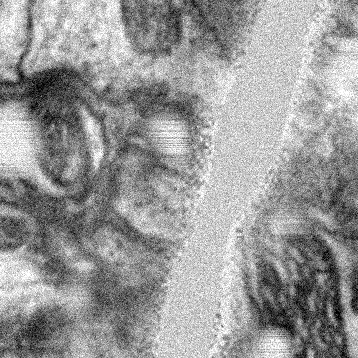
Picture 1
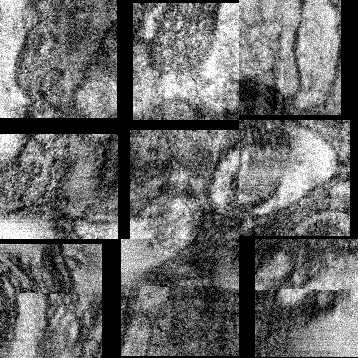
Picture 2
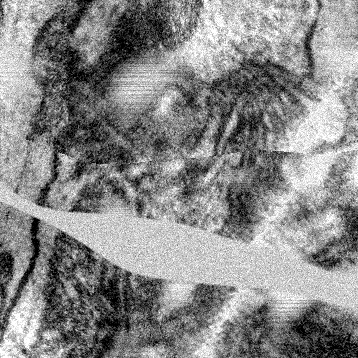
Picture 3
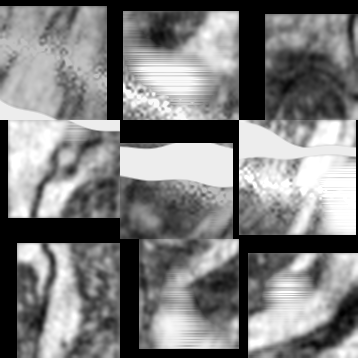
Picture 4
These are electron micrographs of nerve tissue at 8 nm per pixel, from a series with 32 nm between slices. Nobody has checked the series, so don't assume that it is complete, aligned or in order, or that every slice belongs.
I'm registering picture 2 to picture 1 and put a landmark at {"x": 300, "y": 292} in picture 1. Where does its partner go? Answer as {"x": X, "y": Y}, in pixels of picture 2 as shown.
{"x": 29, "y": 272}

